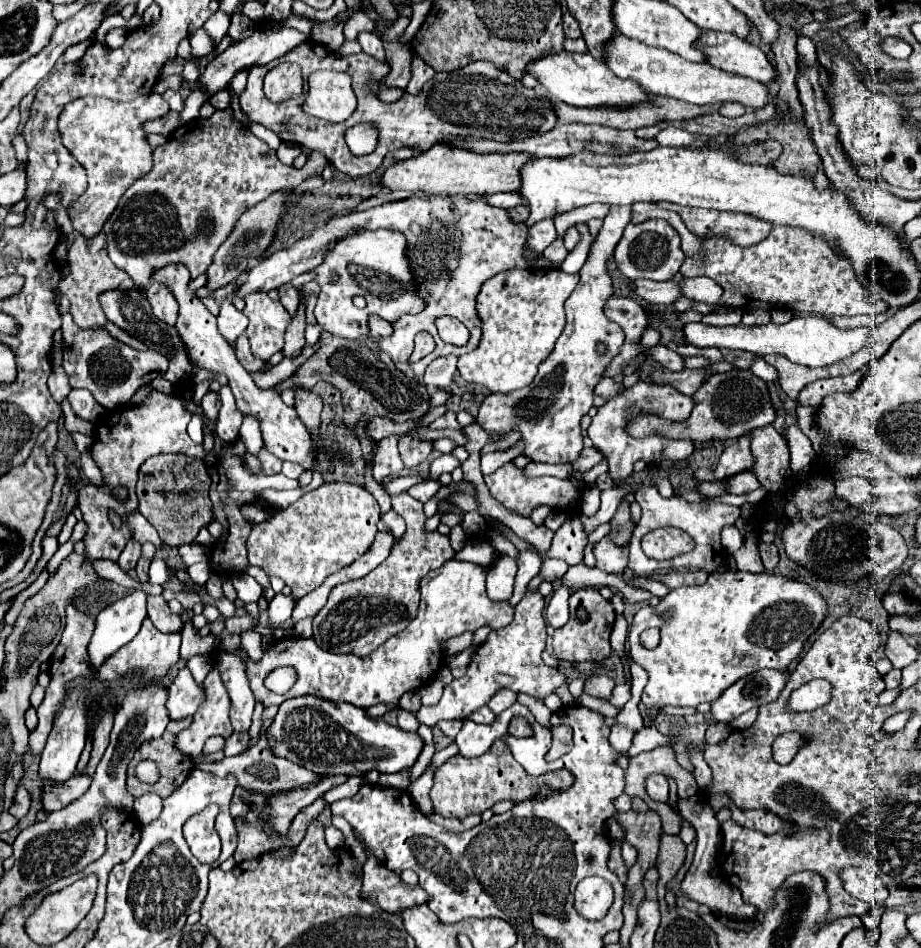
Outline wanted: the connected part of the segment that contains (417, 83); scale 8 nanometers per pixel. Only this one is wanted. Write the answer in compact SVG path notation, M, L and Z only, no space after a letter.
M414 54L414 62L412 62L412 78L410 78L410 84L406 86L406 92L410 88L410 94L418 94L420 88L424 86L424 82L428 82L434 74L434 68L428 66L426 62L422 62L422 58L416 58Z

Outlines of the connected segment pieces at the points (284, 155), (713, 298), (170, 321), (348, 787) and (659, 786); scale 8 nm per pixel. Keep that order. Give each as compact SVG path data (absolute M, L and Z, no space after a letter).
M280 144L280 148L276 150L276 156L278 160L282 160L282 164L292 164L298 154L300 154L300 146L294 144Z
M694 278L694 280L680 280L680 292L682 296L696 300L696 302L706 302L706 304L716 304L722 296L722 288L710 280L710 278Z
M152 282L146 290L146 298L148 298L148 302L152 306L152 312L158 320L162 320L168 326L176 324L178 302L166 286L162 286L160 282Z
M350 776L344 784L328 790L328 792L324 794L324 800L326 800L326 804L330 804L330 802L336 802L336 800L354 796L354 794L360 790L362 784L364 784L364 778L362 778L362 776Z
M650 774L644 782L646 794L656 802L667 803L669 799L669 784L664 774Z

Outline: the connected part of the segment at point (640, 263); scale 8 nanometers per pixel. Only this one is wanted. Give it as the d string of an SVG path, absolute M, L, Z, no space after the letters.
M646 220L636 226L634 224L626 226L624 236L614 250L614 260L618 262L618 270L628 280L650 278L656 282L664 282L678 274L678 270L684 262L684 252L680 248L678 232L666 220Z

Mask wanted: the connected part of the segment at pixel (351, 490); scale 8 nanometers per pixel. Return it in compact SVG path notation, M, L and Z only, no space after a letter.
M328 482L306 492L298 502L290 504L282 512L256 524L248 536L248 560L252 566L260 566L268 576L280 576L292 588L292 596L300 600L304 594L316 590L330 574L350 566L370 548L378 532L378 520L380 506L366 488L348 482Z

